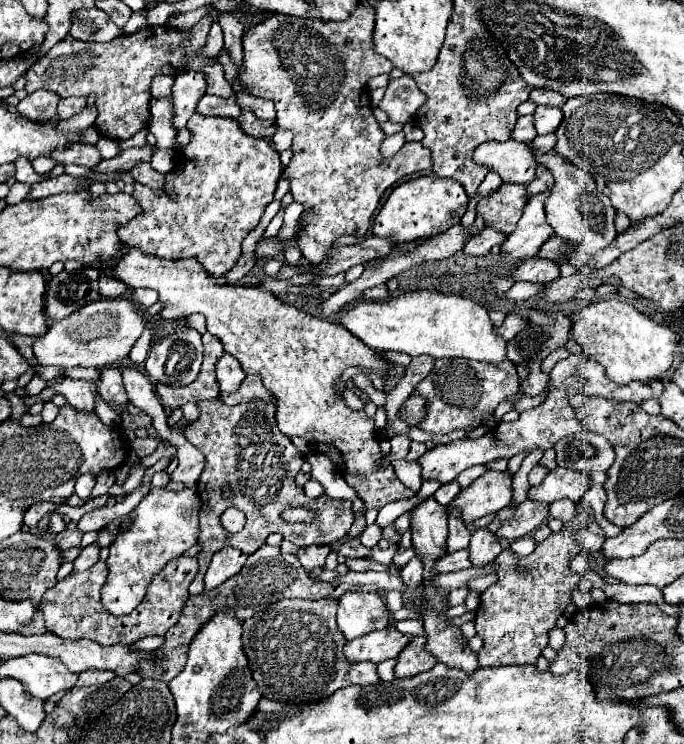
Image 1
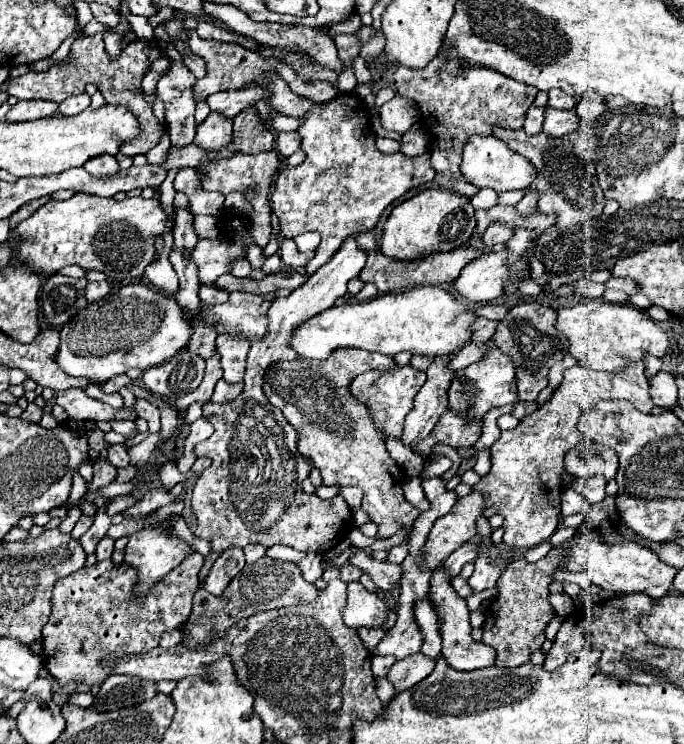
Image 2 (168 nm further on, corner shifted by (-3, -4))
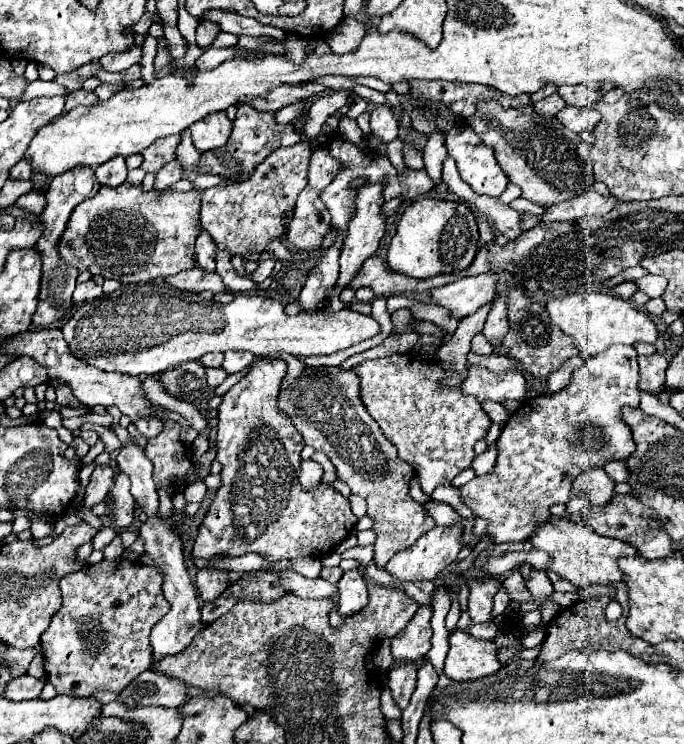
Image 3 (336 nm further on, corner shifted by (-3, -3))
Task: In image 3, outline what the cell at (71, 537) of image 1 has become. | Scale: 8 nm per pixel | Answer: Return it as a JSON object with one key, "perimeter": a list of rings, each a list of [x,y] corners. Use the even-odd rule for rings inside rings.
{"perimeter":[[[99,465],[91,473],[89,485],[85,489],[85,503],[83,507],[87,511],[93,509],[93,505],[107,499],[107,489],[111,489],[111,481],[115,481],[115,469],[111,465]]]}

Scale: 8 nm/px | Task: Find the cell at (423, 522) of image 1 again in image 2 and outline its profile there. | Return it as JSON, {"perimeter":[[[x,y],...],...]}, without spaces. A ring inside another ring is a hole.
{"perimeter":[[[443,570],[433,572],[433,580],[431,580],[431,590],[429,590],[431,598],[437,602],[437,610],[441,614],[441,638],[443,638],[443,650],[441,654],[445,656],[447,664],[453,670],[461,670],[461,672],[469,672],[469,670],[481,670],[487,666],[495,664],[495,650],[483,642],[475,642],[471,636],[471,624],[469,624],[469,610],[467,610],[467,602],[463,598],[459,598],[451,586],[451,580],[447,578],[447,574],[443,574]]]}

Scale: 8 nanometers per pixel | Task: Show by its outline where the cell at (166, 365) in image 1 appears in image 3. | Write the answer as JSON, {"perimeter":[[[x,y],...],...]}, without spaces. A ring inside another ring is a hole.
{"perimeter":[[[187,361],[167,373],[159,375],[163,389],[181,401],[199,401],[207,389],[205,367],[199,361]]]}

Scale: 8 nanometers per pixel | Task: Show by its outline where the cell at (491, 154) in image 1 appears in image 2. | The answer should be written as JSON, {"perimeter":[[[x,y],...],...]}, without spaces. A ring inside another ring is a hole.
{"perimeter":[[[471,136],[471,140],[463,148],[463,162],[461,174],[467,182],[477,188],[493,188],[495,192],[509,192],[509,190],[525,190],[535,180],[535,168],[527,158],[515,154],[507,144],[497,140],[495,136]]]}

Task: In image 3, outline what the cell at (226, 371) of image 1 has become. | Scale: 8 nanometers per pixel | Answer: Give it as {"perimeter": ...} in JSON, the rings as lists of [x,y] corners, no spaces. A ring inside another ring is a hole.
{"perimeter":[[[227,351],[223,359],[223,369],[227,373],[239,373],[251,365],[253,357],[255,355],[251,355],[248,351]]]}

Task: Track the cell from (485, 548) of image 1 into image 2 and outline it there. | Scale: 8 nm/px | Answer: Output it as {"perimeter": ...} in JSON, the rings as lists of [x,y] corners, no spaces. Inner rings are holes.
{"perimeter":[[[479,556],[475,560],[475,572],[467,582],[473,588],[473,594],[477,594],[477,592],[483,592],[487,588],[495,588],[499,576],[501,576],[501,568],[497,568],[489,558]]]}

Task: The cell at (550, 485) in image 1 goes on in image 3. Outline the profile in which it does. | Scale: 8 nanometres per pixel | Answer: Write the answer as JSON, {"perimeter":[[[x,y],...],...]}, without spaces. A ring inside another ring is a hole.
{"perimeter":[[[597,467],[597,469],[585,471],[581,477],[575,479],[573,497],[587,495],[593,505],[605,505],[615,493],[613,487],[615,487],[615,481],[611,481],[611,477],[607,477],[607,473]]]}

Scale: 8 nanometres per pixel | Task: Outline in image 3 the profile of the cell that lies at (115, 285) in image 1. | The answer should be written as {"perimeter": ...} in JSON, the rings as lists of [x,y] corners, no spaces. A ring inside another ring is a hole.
{"perimeter":[[[85,281],[85,283],[79,283],[77,289],[73,291],[73,303],[85,303],[85,301],[93,301],[101,295],[101,285],[97,285],[95,281]]]}

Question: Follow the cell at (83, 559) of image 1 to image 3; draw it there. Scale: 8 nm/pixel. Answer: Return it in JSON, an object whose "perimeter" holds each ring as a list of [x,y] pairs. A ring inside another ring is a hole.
{"perimeter":[[[103,527],[95,537],[93,537],[93,548],[94,550],[105,549],[113,539],[115,539],[115,529],[113,527]]]}

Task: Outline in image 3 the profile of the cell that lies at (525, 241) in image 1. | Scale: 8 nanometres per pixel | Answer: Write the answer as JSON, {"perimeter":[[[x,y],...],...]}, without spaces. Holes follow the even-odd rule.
{"perimeter":[[[483,273],[475,277],[463,277],[451,285],[443,285],[431,291],[431,297],[437,305],[443,305],[451,311],[453,317],[463,319],[483,305],[491,303],[495,297],[497,273]]]}

